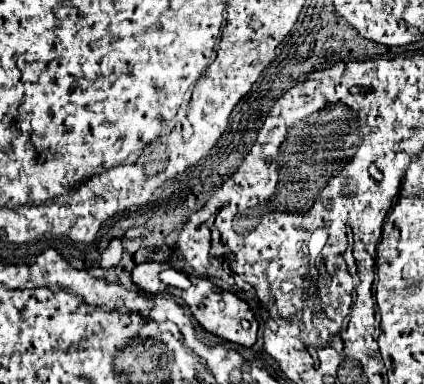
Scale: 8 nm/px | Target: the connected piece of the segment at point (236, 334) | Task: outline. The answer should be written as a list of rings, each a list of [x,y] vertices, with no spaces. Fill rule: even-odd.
[[[193,277],[193,289],[185,291],[185,299],[187,299],[189,309],[193,311],[193,317],[199,319],[199,325],[203,329],[207,329],[207,331],[211,331],[211,333],[215,333],[215,335],[219,335],[219,337],[223,337],[227,341],[233,341],[237,345],[243,345],[243,347],[251,347],[257,341],[257,321],[253,317],[253,311],[237,295],[215,287],[207,279]],[[243,319],[249,321],[249,327],[247,329],[241,327],[241,321]]]

